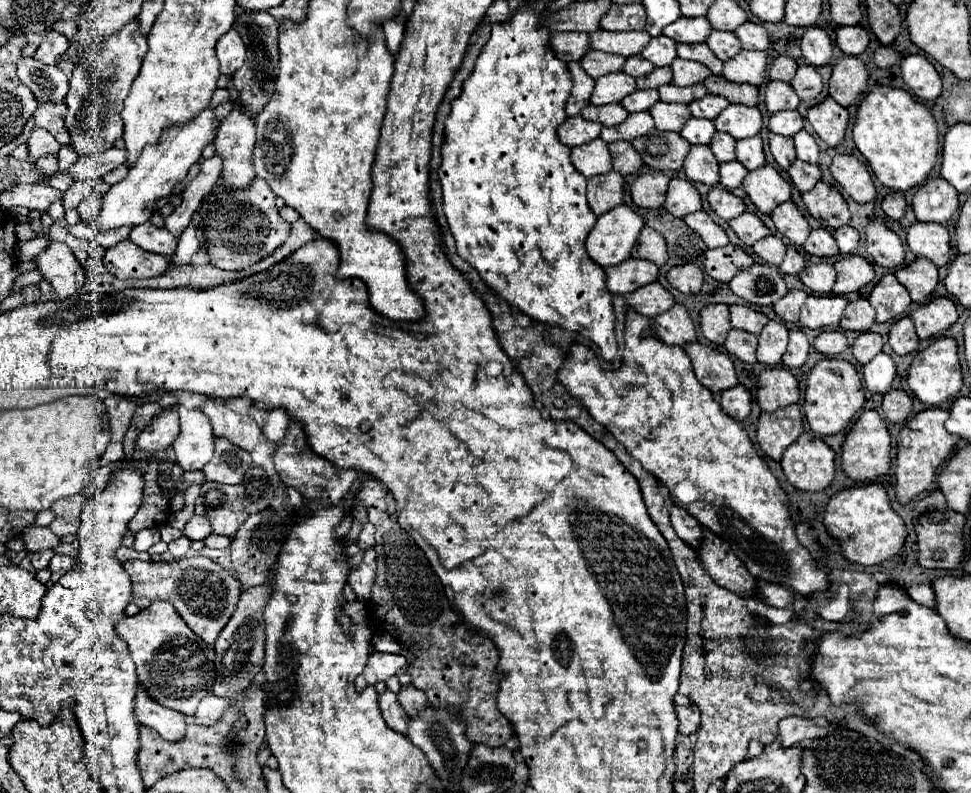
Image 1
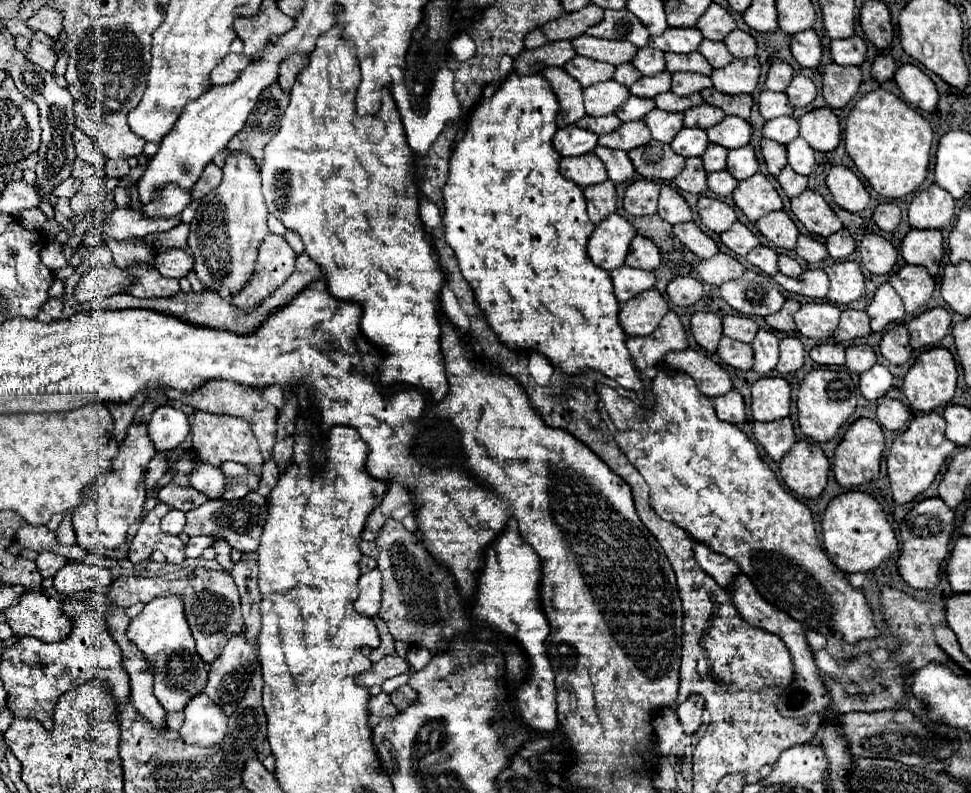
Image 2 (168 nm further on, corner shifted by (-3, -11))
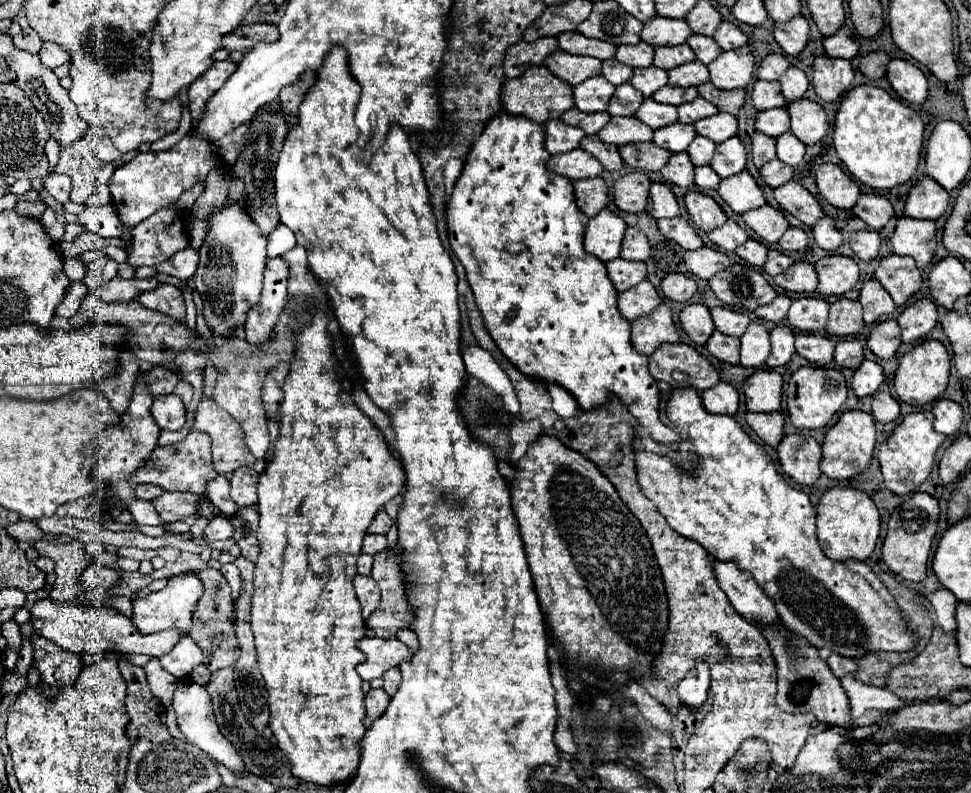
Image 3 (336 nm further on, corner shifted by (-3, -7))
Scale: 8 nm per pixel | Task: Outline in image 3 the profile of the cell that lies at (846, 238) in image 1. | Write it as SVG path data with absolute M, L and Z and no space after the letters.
M830 216L820 218L812 226L812 236L818 242L818 246L824 250L836 250L842 244L842 232L834 228L834 220Z

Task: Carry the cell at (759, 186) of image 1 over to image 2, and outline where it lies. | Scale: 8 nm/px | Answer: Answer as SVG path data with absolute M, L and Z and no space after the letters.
M760 172L752 178L742 180L734 190L732 198L750 222L758 222L760 216L766 216L774 210L782 210L780 194L772 186L772 182Z

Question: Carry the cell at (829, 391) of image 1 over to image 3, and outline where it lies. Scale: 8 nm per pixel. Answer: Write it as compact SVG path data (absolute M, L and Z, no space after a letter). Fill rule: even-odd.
M814 366L798 368L792 374L788 388L786 388L788 416L798 430L824 428L844 402L846 402L846 380L844 380L842 372L836 368L826 368L826 370L814 368ZM824 372L826 372L826 376L824 376Z

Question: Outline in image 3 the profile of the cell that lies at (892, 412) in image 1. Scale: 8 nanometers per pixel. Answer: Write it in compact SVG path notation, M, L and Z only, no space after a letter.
M876 392L872 400L872 416L876 422L882 424L892 422L900 416L900 406L888 392Z

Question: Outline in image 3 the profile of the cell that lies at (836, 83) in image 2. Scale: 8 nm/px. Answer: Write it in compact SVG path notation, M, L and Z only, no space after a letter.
M818 56L812 68L814 68L812 76L814 92L824 102L836 102L846 90L850 90L854 80L854 70L848 60Z

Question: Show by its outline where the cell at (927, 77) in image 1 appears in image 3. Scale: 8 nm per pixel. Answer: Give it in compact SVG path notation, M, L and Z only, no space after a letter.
M890 60L886 68L886 78L892 90L912 104L922 104L928 96L926 76L908 60Z

